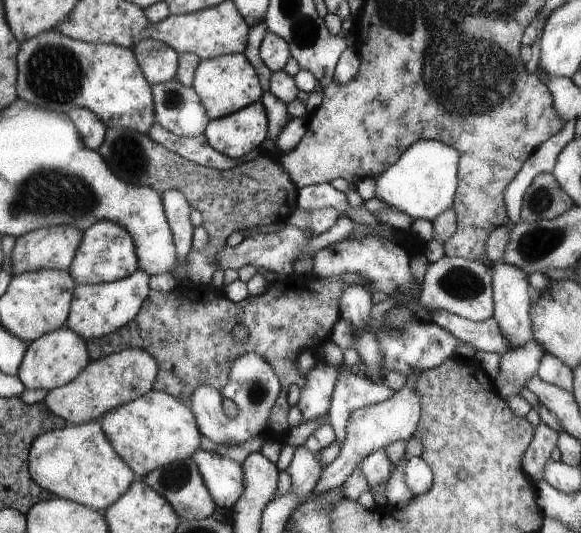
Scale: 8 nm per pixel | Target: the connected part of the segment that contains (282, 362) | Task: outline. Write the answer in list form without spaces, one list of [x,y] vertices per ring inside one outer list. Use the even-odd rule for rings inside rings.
[[[293,272],[291,276],[286,276],[283,280],[278,279],[269,283],[269,287],[260,295],[250,294],[245,300],[238,303],[231,302],[224,295],[222,289],[211,284],[179,284],[175,290],[168,293],[150,289],[139,314],[129,324],[125,324],[123,328],[115,330],[109,336],[101,336],[101,338],[86,341],[89,360],[105,358],[105,356],[121,352],[127,347],[146,350],[153,356],[155,362],[158,362],[159,367],[158,376],[155,378],[152,388],[175,396],[177,400],[182,400],[183,404],[187,404],[189,398],[193,396],[193,390],[199,384],[203,384],[203,386],[211,385],[215,390],[225,388],[229,384],[229,372],[231,372],[233,362],[239,360],[241,356],[249,354],[249,352],[255,352],[273,368],[273,372],[279,378],[281,388],[277,400],[273,404],[273,410],[269,414],[269,428],[271,428],[271,438],[285,445],[290,431],[289,422],[287,422],[287,413],[291,409],[288,401],[289,388],[293,384],[303,387],[306,382],[306,376],[303,376],[297,368],[297,358],[303,350],[317,348],[318,343],[331,340],[333,328],[342,318],[339,299],[345,292],[345,288],[349,288],[351,284],[359,284],[367,292],[371,290],[367,280],[361,278],[357,272],[323,278]],[[236,324],[243,324],[247,328],[247,332],[249,332],[247,342],[237,342],[233,338],[231,330]]]

